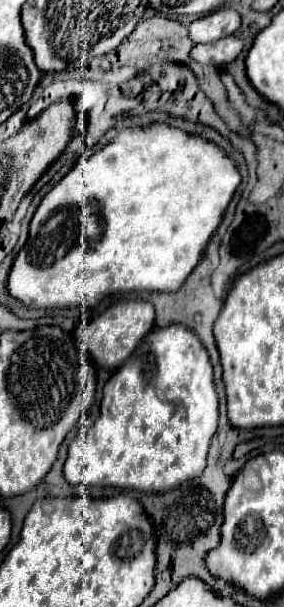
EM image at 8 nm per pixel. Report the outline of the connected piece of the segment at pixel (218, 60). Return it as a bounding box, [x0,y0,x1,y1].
[190,36,242,66]

